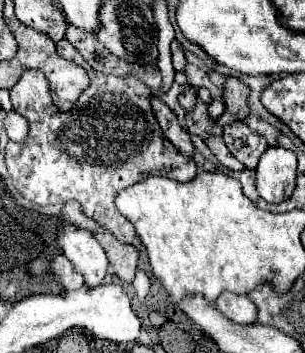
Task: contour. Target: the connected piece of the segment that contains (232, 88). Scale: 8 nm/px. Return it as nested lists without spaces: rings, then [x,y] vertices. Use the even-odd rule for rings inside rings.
[[[225,76],[223,102],[225,112],[215,120],[217,126],[223,128],[225,124],[231,124],[235,120],[245,120],[249,116],[249,86],[235,76]]]

